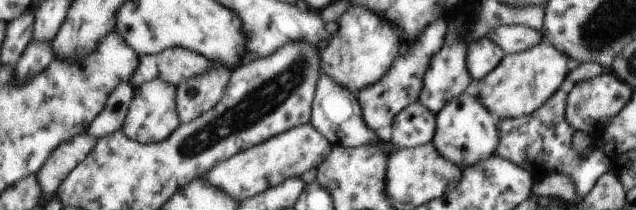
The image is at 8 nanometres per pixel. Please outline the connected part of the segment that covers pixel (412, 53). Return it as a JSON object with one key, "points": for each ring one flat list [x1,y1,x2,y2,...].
{"points":[[447,17,438,19,428,26,412,45,402,44,397,58,385,76,374,85,365,87,356,94,363,118,366,124,375,130,377,140,389,143,394,116,405,106,417,102,420,89,422,88,422,77,427,69,430,57,435,55,444,44,443,38,447,29,446,22]]}

